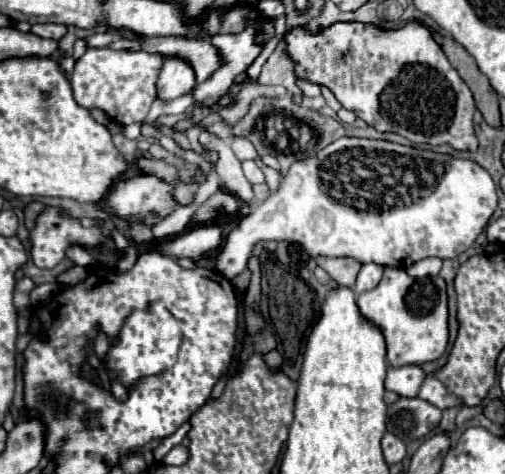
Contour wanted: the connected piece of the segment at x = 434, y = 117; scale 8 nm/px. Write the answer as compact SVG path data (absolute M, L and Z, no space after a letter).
M353 20L335 22L315 34L299 26L285 32L283 40L297 78L329 88L343 108L355 112L377 132L393 132L413 144L477 148L473 96L423 24L407 22L403 28L387 30Z

